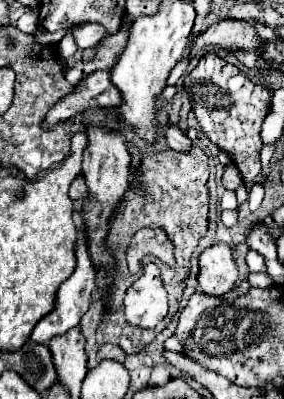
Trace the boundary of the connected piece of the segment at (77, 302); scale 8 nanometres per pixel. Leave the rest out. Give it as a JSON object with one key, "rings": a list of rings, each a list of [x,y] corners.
{"rings":[[[84,227],[80,229],[80,239],[76,241],[76,247],[74,247],[74,253],[76,253],[76,271],[58,287],[56,291],[56,299],[54,299],[54,309],[44,315],[36,327],[32,329],[32,335],[30,339],[36,341],[36,343],[44,343],[48,345],[48,341],[54,337],[54,335],[60,335],[60,333],[66,333],[68,329],[72,329],[74,325],[80,323],[82,315],[88,311],[90,303],[92,303],[92,293],[96,289],[96,271],[92,271],[92,263],[88,263],[88,243],[84,243]]]}

